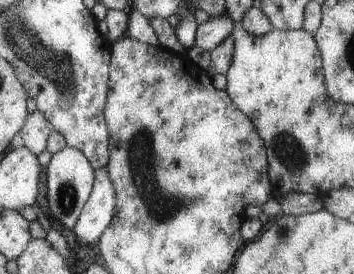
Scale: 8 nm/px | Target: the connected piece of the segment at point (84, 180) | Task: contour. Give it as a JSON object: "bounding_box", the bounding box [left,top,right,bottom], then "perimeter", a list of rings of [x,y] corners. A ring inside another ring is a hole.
{"bounding_box":[46,146,96,229],"perimeter":[[[66,146],[60,152],[52,155],[50,163],[46,166],[46,188],[48,188],[46,195],[52,217],[57,220],[56,222],[59,227],[72,229],[76,226],[77,221],[80,219],[81,211],[84,210],[85,204],[93,192],[95,179],[96,170],[93,168],[93,164],[90,164],[89,157],[77,148]]]}

